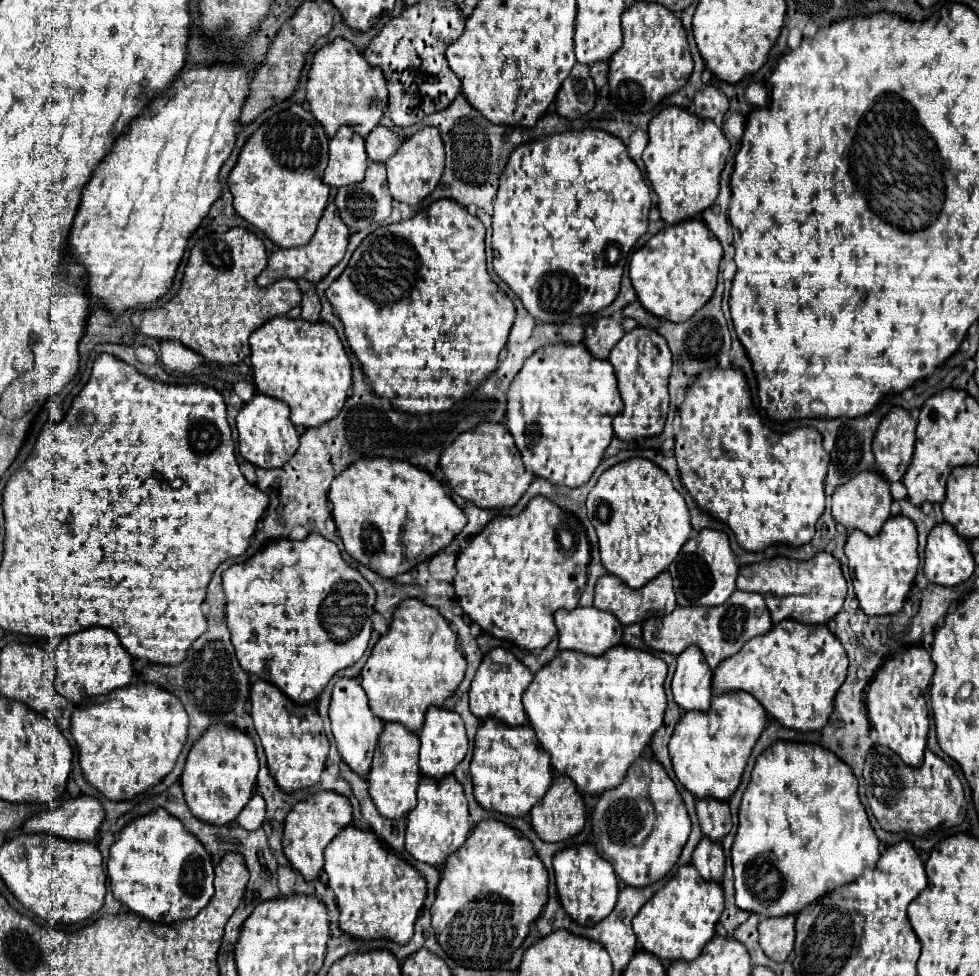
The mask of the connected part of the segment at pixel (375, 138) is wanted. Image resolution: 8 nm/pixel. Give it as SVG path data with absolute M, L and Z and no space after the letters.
M375 126L371 134L365 138L365 146L371 162L385 162L389 156L393 156L399 150L401 140L391 128Z

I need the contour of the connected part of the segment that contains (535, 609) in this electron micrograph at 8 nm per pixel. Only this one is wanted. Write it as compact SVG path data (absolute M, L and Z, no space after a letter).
M533 498L519 516L505 516L491 520L479 534L475 534L467 548L457 558L457 574L453 578L457 602L469 618L481 626L483 632L509 640L529 652L541 652L557 634L553 612L559 608L575 610L585 588L589 564L589 540L575 518L575 514L561 510L551 500Z

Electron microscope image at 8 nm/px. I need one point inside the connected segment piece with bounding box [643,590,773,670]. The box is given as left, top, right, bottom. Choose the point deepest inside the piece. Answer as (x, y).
(744, 616)

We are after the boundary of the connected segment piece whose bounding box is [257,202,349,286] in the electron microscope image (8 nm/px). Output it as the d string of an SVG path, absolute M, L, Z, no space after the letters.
M329 202L327 208L325 208L325 212L323 212L323 216L321 216L321 220L319 220L317 232L313 234L313 238L309 240L309 244L299 246L299 248L291 248L291 250L277 250L277 252L273 252L271 258L269 258L267 268L257 276L257 284L259 286L267 286L269 282L275 282L279 278L291 278L291 280L307 278L313 284L319 282L345 256L347 238L349 238L349 228L339 218L335 202Z

